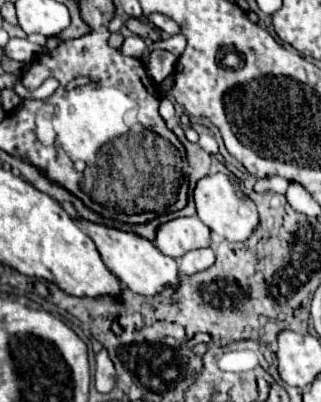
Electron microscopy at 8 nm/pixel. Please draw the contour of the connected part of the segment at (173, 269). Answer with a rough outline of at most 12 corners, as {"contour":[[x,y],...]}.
{"contour":[[82,222],[108,270],[142,296],[178,290],[178,264],[152,242]]}

